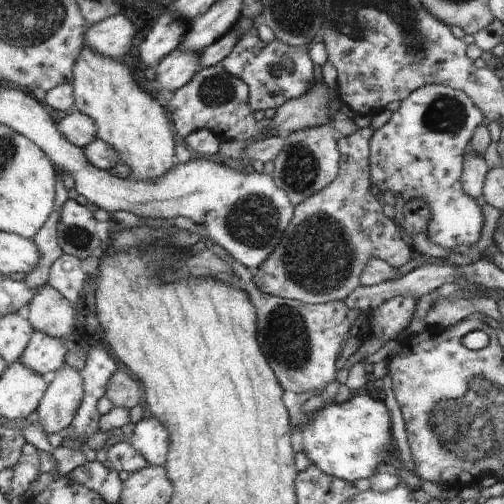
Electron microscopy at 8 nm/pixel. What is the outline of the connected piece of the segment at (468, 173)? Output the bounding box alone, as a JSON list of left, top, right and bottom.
[461,144,489,199]

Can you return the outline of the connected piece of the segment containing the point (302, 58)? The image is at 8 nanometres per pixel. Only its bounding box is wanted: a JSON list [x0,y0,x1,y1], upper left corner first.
[219,31,314,112]

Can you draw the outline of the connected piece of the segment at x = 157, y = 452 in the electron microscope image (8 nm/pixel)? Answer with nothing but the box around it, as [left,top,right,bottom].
[129,417,169,466]

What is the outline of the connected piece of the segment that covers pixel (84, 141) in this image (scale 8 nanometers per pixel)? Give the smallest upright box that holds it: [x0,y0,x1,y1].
[58,112,97,149]

